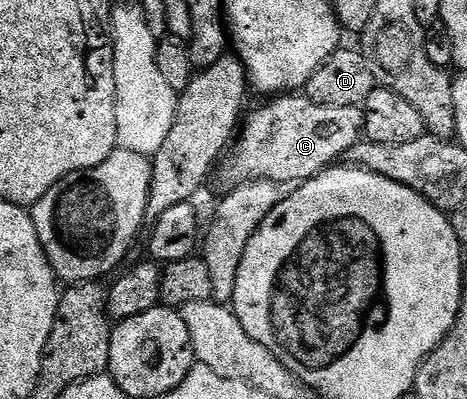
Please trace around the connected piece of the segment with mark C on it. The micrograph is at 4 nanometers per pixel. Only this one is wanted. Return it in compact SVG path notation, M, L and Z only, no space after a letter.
M276 96L269 102L272 102L269 106L254 111L252 115L249 113L243 119L238 141L226 158L228 178L232 184L256 182L259 178L277 184L309 182L337 160L343 159L348 150L364 138L364 112L359 106L334 108L330 104L314 104L314 100L306 96Z

